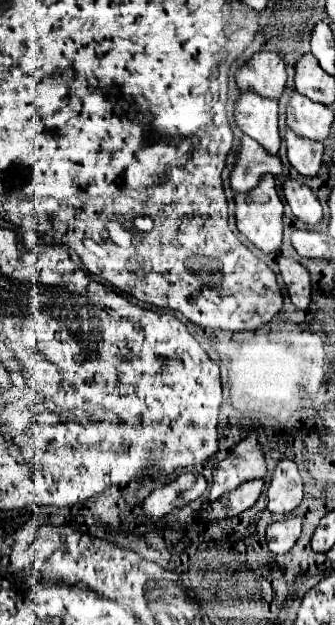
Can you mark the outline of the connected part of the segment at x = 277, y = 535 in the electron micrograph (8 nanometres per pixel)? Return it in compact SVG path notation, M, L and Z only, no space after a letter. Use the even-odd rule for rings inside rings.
M286 517L286 519L270 523L268 529L266 529L268 549L272 553L290 551L300 537L300 529L302 529L302 519L300 517Z

